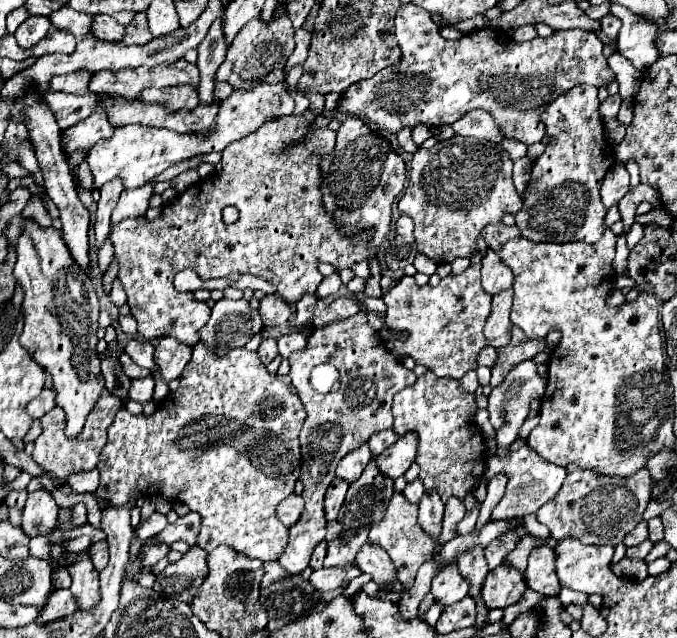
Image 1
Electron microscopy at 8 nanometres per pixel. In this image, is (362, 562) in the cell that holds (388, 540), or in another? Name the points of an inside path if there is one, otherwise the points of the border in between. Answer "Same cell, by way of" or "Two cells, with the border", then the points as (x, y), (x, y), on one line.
Two cells, with the border (368, 541), (371, 544), (380, 546), (381, 550), (384, 550), (388, 554), (388, 557), (393, 561), (395, 568), (397, 568), (398, 580)

